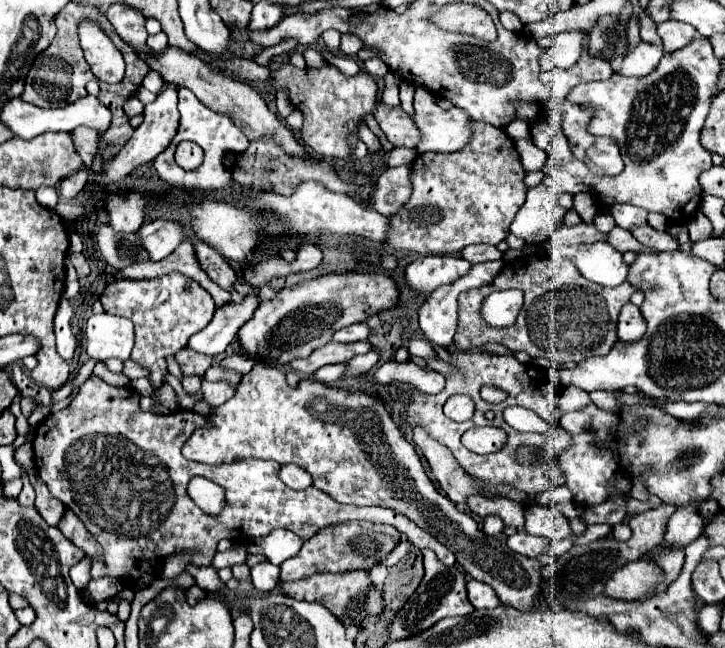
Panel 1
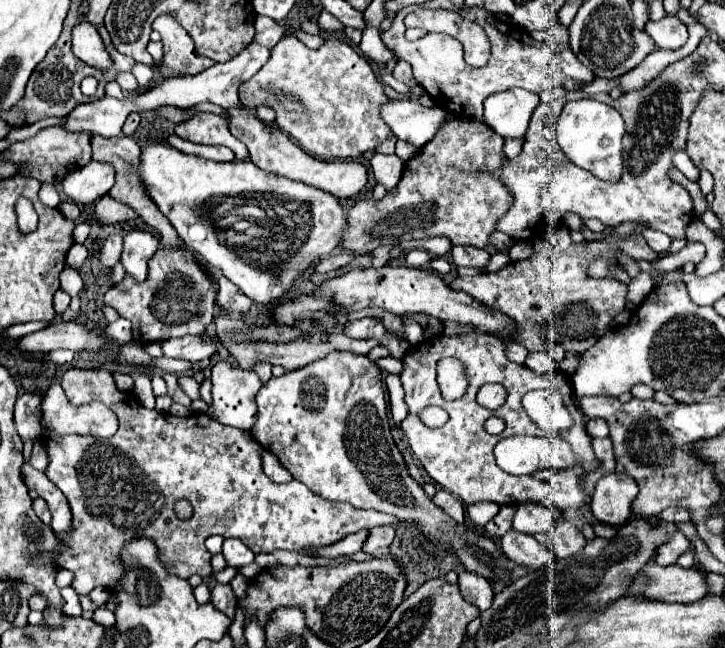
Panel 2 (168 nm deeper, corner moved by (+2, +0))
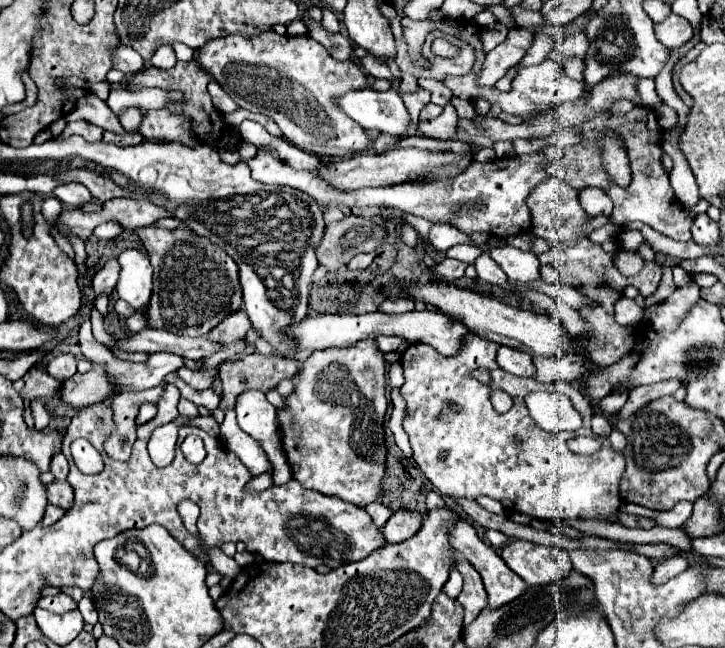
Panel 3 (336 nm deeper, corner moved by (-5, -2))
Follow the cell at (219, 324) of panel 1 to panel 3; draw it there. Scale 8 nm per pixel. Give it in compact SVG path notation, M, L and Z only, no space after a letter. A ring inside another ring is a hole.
M82 322L80 330L78 330L78 344L80 344L80 352L86 360L92 360L96 364L100 364L108 376L108 382L114 386L114 394L122 394L122 392L136 392L136 390L146 390L146 388L154 388L158 386L164 376L168 372L174 372L182 366L182 358L176 356L176 354L168 354L168 352L156 352L156 354L150 354L146 362L128 362L128 360L118 360L104 344L96 342L96 338L92 336L92 330L90 330L90 322Z

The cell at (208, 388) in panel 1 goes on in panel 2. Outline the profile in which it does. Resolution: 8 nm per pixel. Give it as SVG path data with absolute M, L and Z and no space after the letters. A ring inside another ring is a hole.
M181 376L179 378L179 384L181 384L181 388L185 390L185 394L191 398L191 400L199 400L201 398L201 394L199 394L199 384L197 384L197 380L195 378L191 378L191 376Z

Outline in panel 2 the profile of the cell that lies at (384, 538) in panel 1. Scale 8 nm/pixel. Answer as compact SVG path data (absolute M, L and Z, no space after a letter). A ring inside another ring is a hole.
M377 526L377 528L371 528L367 540L363 542L361 552L363 554L369 554L369 556L377 556L379 552L383 552L383 550L389 548L389 544L393 542L393 538L395 538L395 528L393 526Z

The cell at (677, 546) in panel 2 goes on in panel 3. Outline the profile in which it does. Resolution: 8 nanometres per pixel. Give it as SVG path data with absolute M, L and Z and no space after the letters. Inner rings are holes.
M676 556L676 558L668 558L664 562L658 562L652 572L652 584L660 586L660 584L668 582L670 578L678 576L680 572L684 572L686 568L688 568L688 562L684 556Z

